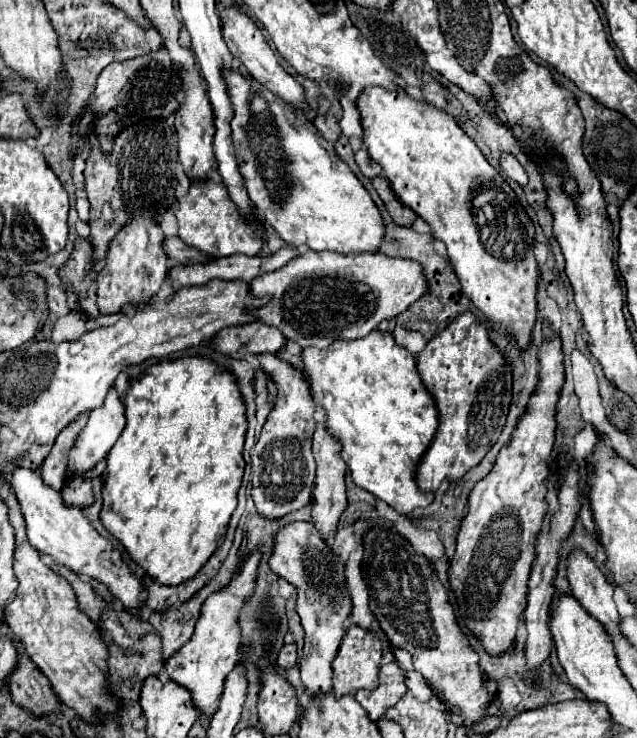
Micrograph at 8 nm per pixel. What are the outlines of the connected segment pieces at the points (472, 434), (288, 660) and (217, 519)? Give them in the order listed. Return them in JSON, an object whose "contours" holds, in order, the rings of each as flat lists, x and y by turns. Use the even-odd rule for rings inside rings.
{"contours":[[[463,313,417,355,417,369,439,411,439,429,417,463,417,485,435,493,443,481,463,479,499,439,511,403,511,367,489,341,487,327,473,313]],[[295,643,283,645,279,651,279,657,277,657,277,665,281,669,291,669,291,667,295,667,295,663,297,663,297,645]],[[201,357,167,359,151,365,143,379,133,381,123,403,115,389,111,389,105,405,91,411,89,423,69,451,65,479,87,473,107,457,105,485,101,491,103,507,99,511,103,527,123,543,131,559,151,573,157,583,181,585,201,571,217,545,225,539,225,529,237,507,237,491,245,469,245,431,247,419,243,399,235,385,235,377,223,365]]]}

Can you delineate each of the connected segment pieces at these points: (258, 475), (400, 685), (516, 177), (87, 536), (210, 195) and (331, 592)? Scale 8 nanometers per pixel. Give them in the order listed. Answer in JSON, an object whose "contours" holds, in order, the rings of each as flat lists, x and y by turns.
{"contours":[[[273,353,259,355,261,369,269,373,279,389,277,403,263,425,261,437,251,449,251,481,253,501,263,517,275,519,287,515,305,503,309,503,313,481,315,481,315,459,311,453,311,437,315,431,315,403,305,385,305,377,299,369,281,361]],[[393,661,393,663,381,665,381,669,379,669,379,687,375,691,361,689,361,693,357,693,355,699,367,711,367,715,373,721,377,721,385,715,385,711,391,705,397,705,397,701,405,695,405,691,407,691,405,673]],[[503,153,501,155,501,169,503,169,503,173,509,179,513,179,515,183,519,183,521,187,527,185,527,173,525,173,525,169,521,167,521,163,511,153]],[[13,465,13,471,9,473,9,483,21,505,27,539,35,549,51,555,53,561,63,563,75,573,83,573,87,577,105,583,109,591,125,605,125,609,141,607,145,591,139,591,139,581,133,579,133,575,129,575,127,569,123,569,121,555,115,551,113,543,101,537,91,527,91,523,87,521,87,517,79,507,63,503,61,491,53,489,51,485,45,485,39,469,25,469,21,465]],[[201,181,191,183,191,189,185,197,179,199,179,209,175,211,177,223,179,223,179,239,205,253,207,257,227,257,235,253,243,255,259,255,261,253,261,239,255,237,255,233,241,221,241,215,237,213,233,201,229,199,229,193,223,183,213,181]],[[291,521,273,537,269,567,273,573,297,587,297,613,305,629,303,659,299,663,301,681,311,699,325,695,331,691,331,661,337,655,339,643,345,635,343,623,351,615,351,599,343,579,343,563,331,547,317,537,317,529,303,521]]]}

